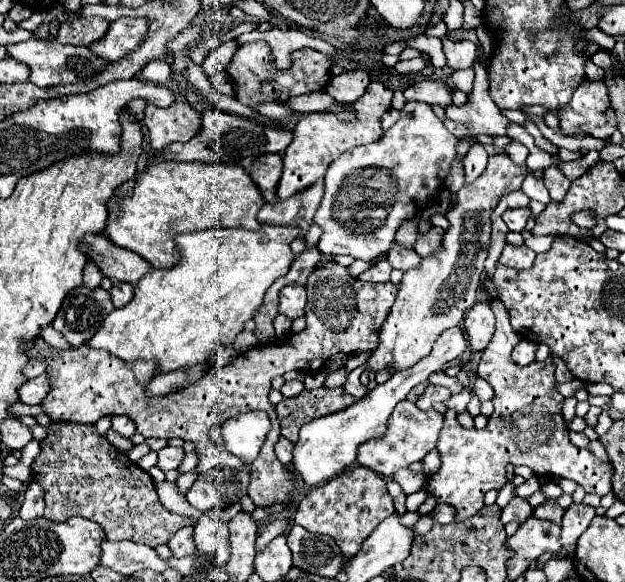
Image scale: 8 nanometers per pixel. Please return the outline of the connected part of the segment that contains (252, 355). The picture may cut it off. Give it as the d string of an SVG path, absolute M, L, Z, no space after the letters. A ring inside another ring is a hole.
M326 261L322 267L314 269L306 283L310 313L306 317L306 329L292 335L290 343L266 343L258 345L224 367L212 367L200 381L164 397L146 397L144 389L152 379L156 363L136 361L124 363L108 351L90 349L82 345L78 349L58 351L48 347L48 343L38 337L32 349L32 359L46 359L46 371L52 377L52 389L42 401L44 413L52 421L72 421L72 423L96 423L102 415L128 415L134 419L138 433L144 437L182 437L184 441L196 443L196 453L200 463L198 473L208 469L242 469L246 465L241 458L231 454L224 446L212 441L212 427L236 417L238 413L248 413L262 409L270 415L272 429L260 449L260 455L250 463L250 487L248 495L258 507L272 505L276 501L286 501L292 493L294 471L284 467L274 455L274 445L280 437L280 421L274 405L268 401L270 381L286 371L318 371L324 367L326 359L334 353L362 353L374 351L378 347L378 331L390 313L396 299L396 287L392 283L366 283L348 273L346 267L336 261Z

